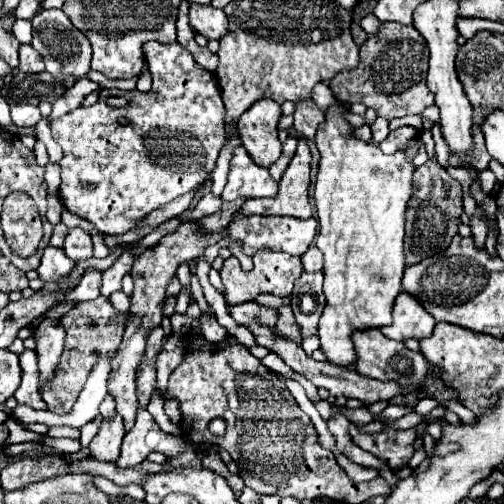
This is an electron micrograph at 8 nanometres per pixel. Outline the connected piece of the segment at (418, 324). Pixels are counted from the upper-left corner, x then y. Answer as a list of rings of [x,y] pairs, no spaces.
[[[404,294],[396,298],[392,318],[394,322],[380,330],[386,338],[398,340],[398,342],[404,342],[408,338],[424,340],[434,332],[434,326],[436,326],[434,318],[418,304],[418,300],[414,300],[414,296],[404,296]]]

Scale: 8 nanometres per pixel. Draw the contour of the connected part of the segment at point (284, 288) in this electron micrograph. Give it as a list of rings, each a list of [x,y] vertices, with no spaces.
[[[260,248],[254,256],[254,268],[250,272],[244,272],[240,262],[236,257],[231,256],[224,261],[220,270],[222,283],[224,283],[224,298],[226,298],[226,306],[236,306],[236,304],[244,304],[248,300],[256,300],[260,294],[272,294],[272,296],[290,296],[292,294],[292,286],[294,280],[302,274],[302,264],[298,256],[280,252],[280,250],[272,250],[272,248]]]

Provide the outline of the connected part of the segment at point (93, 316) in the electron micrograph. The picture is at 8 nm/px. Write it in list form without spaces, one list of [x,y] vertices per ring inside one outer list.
[[[98,296],[90,302],[76,302],[62,318],[60,326],[66,330],[66,344],[62,354],[62,364],[58,366],[58,376],[54,378],[54,384],[50,388],[42,388],[42,398],[48,404],[48,410],[54,414],[68,414],[74,406],[74,400],[78,398],[78,392],[82,390],[90,370],[94,364],[98,364],[104,358],[114,358],[116,350],[122,342],[124,328],[130,320],[132,312],[116,312],[112,302],[106,296]]]

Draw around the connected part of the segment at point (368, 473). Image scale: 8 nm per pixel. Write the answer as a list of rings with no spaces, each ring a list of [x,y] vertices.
[[[335,442],[332,452],[335,455],[338,464],[346,470],[346,473],[353,482],[359,483],[363,481],[370,481],[376,478],[379,474],[378,470],[374,470],[374,468],[360,466],[346,458],[346,456],[336,450]]]

